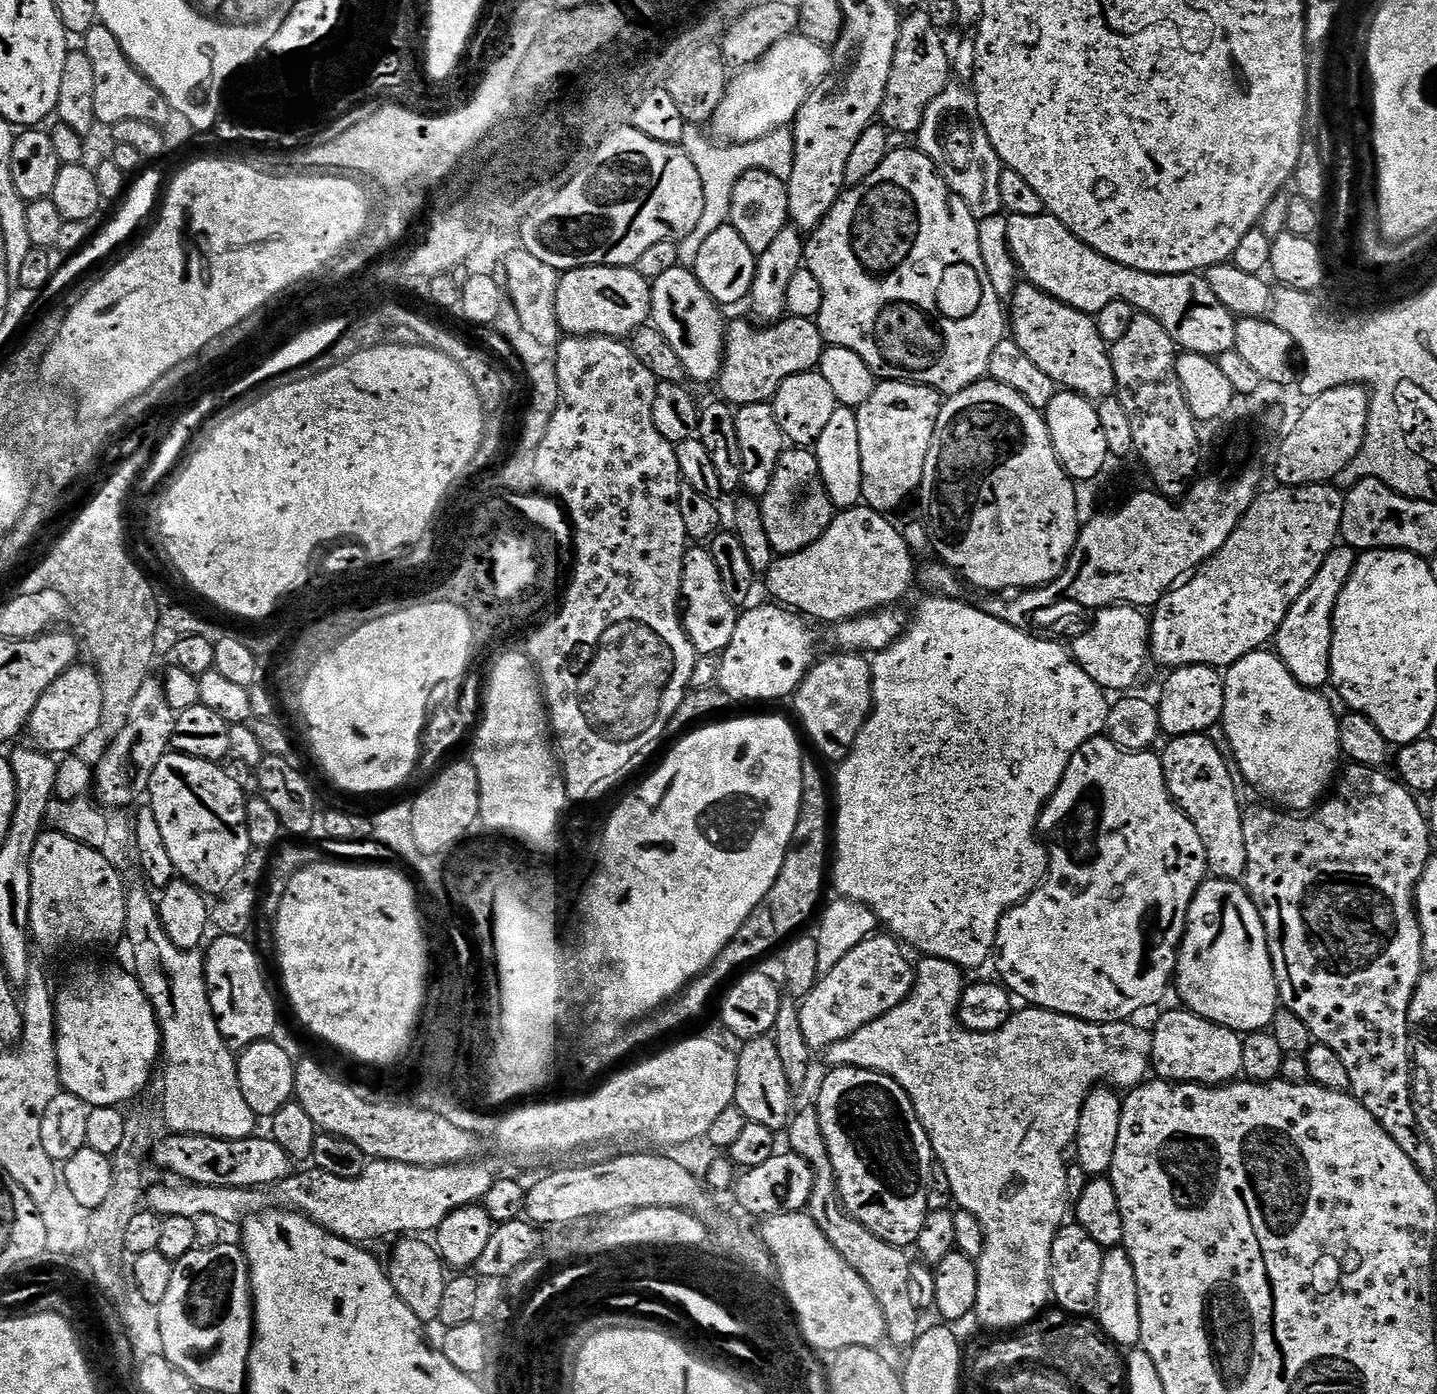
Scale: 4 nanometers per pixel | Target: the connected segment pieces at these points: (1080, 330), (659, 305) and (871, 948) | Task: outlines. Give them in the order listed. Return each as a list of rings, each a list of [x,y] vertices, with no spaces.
[[[1029,282],[1017,283],[1010,303],[1011,339],[1051,383],[1053,380],[1061,389],[1077,392],[1093,402],[1111,397],[1117,391],[1109,345],[1098,334],[1091,315],[1048,296]]]
[[[678,266],[674,270],[666,270],[666,274],[662,274],[656,280],[651,281],[651,286],[651,323],[664,335],[666,342],[670,342],[674,354],[678,354],[685,373],[691,379],[693,376],[700,384],[708,384],[711,380],[713,383],[722,371],[722,357],[726,352],[726,320],[720,317],[721,305],[717,304],[712,299],[712,295],[700,285],[695,271],[688,269],[687,272],[684,266]]]
[[[873,934],[869,940],[858,942],[830,974],[820,977],[812,991],[803,997],[798,1011],[802,1034],[809,1048],[826,1050],[834,1042],[850,1038],[862,1026],[882,1018],[912,993],[915,984],[915,967],[904,957],[905,949],[891,934]]]

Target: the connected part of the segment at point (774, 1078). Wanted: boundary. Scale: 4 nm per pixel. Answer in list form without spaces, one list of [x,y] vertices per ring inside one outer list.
[[[771,1035],[747,1041],[739,1049],[736,1065],[736,1099],[734,1106],[742,1110],[749,1124],[761,1124],[773,1130],[781,1130],[788,1124],[792,1116],[792,1092],[794,1085],[786,1078],[786,1070],[782,1066],[782,1057],[778,1054],[778,1046]]]

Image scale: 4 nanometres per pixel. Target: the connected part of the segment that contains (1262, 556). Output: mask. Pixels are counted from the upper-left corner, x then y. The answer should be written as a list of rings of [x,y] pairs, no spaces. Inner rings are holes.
[[[1328,482],[1323,484],[1309,484],[1298,488],[1276,486],[1273,492],[1266,493],[1267,491],[1265,491],[1263,494],[1257,495],[1256,501],[1252,503],[1248,513],[1240,520],[1240,525],[1236,527],[1234,534],[1230,534],[1226,546],[1222,546],[1222,550],[1218,550],[1213,554],[1205,564],[1201,564],[1187,579],[1177,584],[1172,591],[1167,592],[1167,594],[1155,604],[1154,611],[1150,616],[1151,659],[1153,661],[1157,660],[1157,662],[1164,667],[1164,670],[1185,668],[1186,666],[1194,666],[1195,664],[1205,664],[1217,670],[1226,670],[1230,665],[1234,662],[1238,662],[1246,654],[1261,651],[1261,649],[1267,645],[1264,643],[1266,643],[1267,640],[1269,643],[1269,641],[1275,637],[1276,631],[1282,626],[1282,622],[1286,618],[1286,614],[1290,610],[1292,603],[1300,597],[1302,590],[1306,590],[1306,586],[1310,586],[1310,582],[1314,578],[1314,574],[1318,574],[1322,562],[1330,555],[1332,549],[1337,547],[1345,493],[1343,491],[1339,492],[1338,489],[1332,487],[1336,486]]]

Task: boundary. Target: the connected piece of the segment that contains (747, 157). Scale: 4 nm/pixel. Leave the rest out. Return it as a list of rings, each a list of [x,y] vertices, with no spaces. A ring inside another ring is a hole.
[[[779,128],[764,138],[758,138],[754,142],[738,144],[728,142],[721,146],[716,144],[700,144],[694,151],[696,169],[702,178],[702,186],[705,193],[720,196],[729,191],[731,185],[736,184],[742,174],[746,174],[755,168],[761,168],[764,172],[773,172],[778,179],[787,182],[792,176],[794,166],[793,136],[788,128]]]

